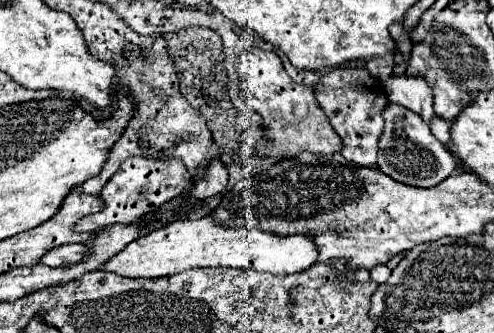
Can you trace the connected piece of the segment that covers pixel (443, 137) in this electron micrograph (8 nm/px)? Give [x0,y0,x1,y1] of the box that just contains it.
[431,118,451,144]

